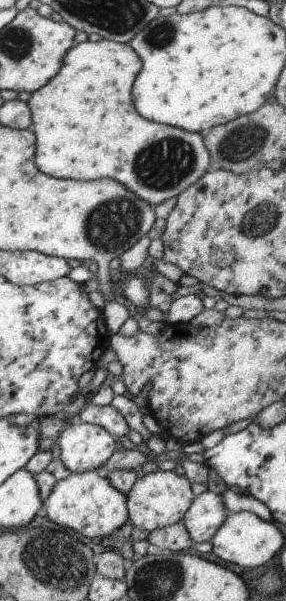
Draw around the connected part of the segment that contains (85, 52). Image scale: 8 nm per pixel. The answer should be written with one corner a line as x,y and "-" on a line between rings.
101,39
71,46
64,55
60,70
47,85
31,92
27,101
31,113
31,126
37,141
35,167
51,177
71,179
101,179
109,177
125,185
129,191
156,206
169,198
176,198
186,187
191,187
211,169
203,133
175,129
141,119
131,101
131,83
141,69
139,56
129,44

